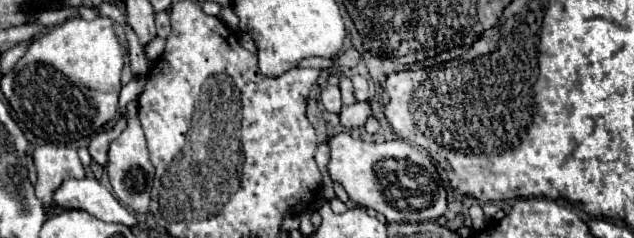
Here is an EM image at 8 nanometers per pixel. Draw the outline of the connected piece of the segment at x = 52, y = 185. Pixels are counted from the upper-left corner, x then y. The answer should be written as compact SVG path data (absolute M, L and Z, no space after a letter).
M43 144L33 150L37 170L35 194L45 206L53 206L51 194L65 178L83 178L85 170L75 148L59 144Z

